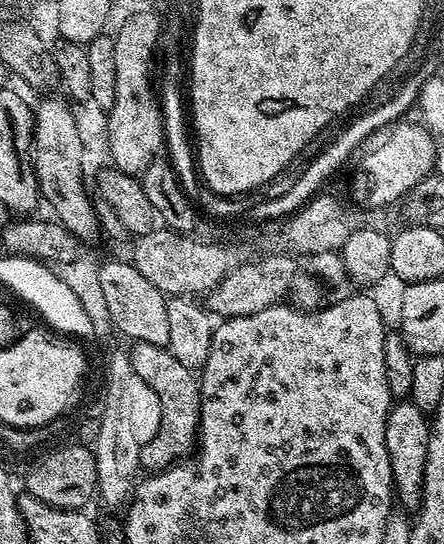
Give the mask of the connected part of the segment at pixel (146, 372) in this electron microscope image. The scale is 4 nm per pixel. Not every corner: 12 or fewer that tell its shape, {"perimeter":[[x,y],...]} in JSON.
{"perimeter":[[132,342],[137,377],[161,401],[141,449],[154,473],[196,450],[199,379],[167,347]]}

